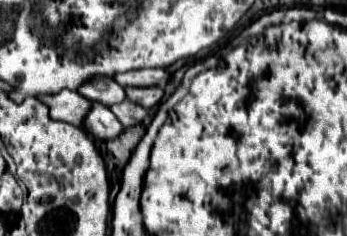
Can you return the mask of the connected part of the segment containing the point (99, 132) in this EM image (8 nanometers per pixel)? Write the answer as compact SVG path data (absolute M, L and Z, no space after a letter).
M99 102L91 104L91 110L87 112L87 116L83 120L83 128L85 128L85 132L89 132L91 136L101 138L101 140L111 140L111 138L119 136L119 132L123 132L123 126L115 118L115 114Z

